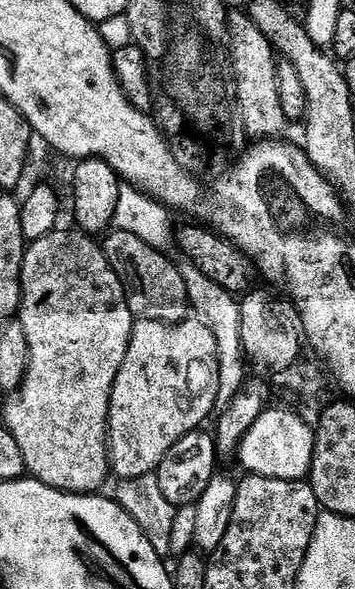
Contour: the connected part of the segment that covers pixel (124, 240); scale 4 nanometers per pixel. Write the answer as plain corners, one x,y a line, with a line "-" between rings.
118,228
112,229
102,239
101,245
113,272
117,272
121,280
123,290
127,294
127,303
136,319
144,318
172,324
187,321
192,309
191,297
179,266
171,263
167,259
170,257
164,251
145,244
141,236
133,236
133,232
125,232

